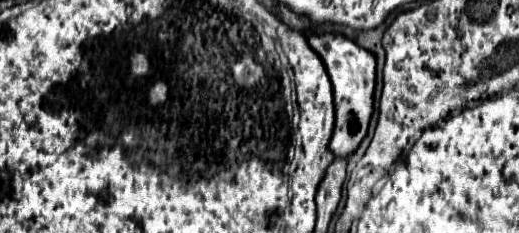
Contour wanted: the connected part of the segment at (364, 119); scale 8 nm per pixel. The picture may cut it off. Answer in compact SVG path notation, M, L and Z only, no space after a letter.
M325 33L325 35L307 35L309 45L313 51L319 53L323 59L329 79L333 83L333 97L335 97L335 131L329 143L329 149L333 151L335 157L347 159L353 155L361 141L367 135L367 127L373 115L373 95L375 95L375 57L353 43L351 39L337 35L337 33Z

